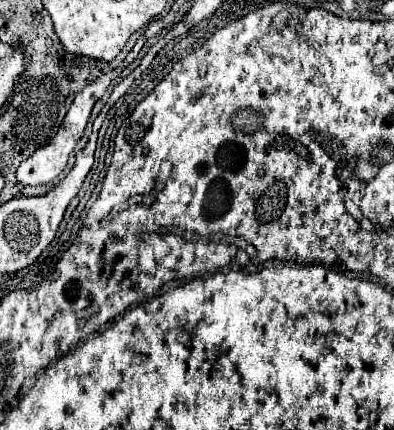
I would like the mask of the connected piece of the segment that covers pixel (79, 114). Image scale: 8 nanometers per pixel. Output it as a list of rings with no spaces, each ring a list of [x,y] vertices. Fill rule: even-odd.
[[[112,72],[112,74],[106,74],[106,76],[98,76],[92,84],[88,84],[88,86],[74,98],[74,102],[72,102],[72,106],[70,106],[70,110],[68,110],[68,114],[66,114],[66,118],[64,118],[64,122],[62,122],[58,134],[50,140],[50,144],[46,144],[44,148],[36,150],[28,160],[24,160],[24,162],[18,166],[18,170],[16,170],[16,178],[18,178],[20,184],[24,184],[24,186],[50,184],[50,182],[52,182],[52,180],[66,168],[68,156],[70,156],[70,152],[74,150],[76,142],[82,138],[82,132],[84,132],[84,128],[86,128],[86,124],[88,124],[92,106],[102,98],[102,94],[104,94],[106,88],[110,86],[112,78],[114,78],[114,72]]]

